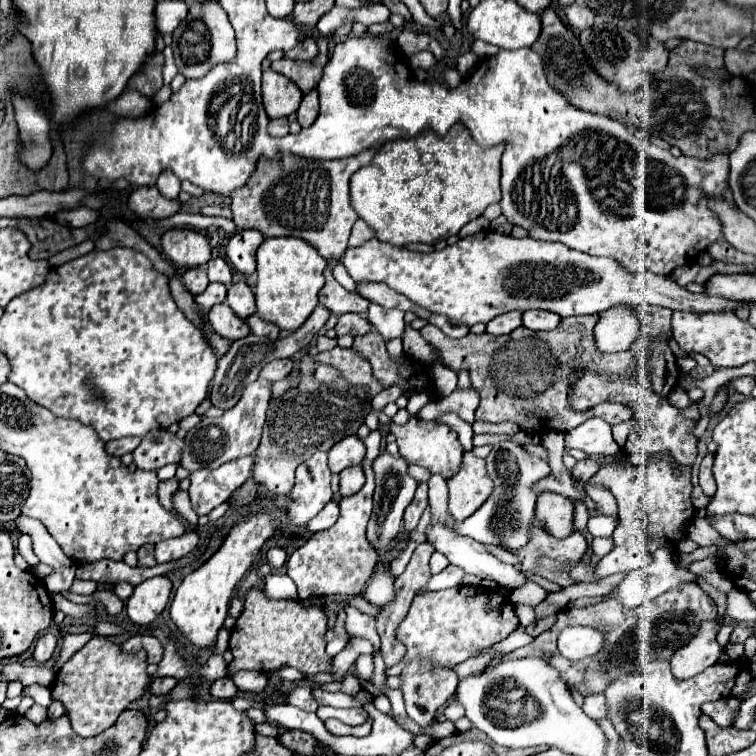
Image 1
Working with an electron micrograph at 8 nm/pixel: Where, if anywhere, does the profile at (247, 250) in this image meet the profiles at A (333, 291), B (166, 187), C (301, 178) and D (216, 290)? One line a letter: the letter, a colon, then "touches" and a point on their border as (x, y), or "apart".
A: apart
B: apart
C: touches (255, 229)
D: apart

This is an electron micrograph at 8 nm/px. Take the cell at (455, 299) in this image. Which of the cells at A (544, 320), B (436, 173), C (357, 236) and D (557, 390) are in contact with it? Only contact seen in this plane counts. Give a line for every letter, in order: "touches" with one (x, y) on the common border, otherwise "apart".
A: touches (544, 310)
B: touches (388, 242)
C: touches (361, 244)
D: touches (581, 315)

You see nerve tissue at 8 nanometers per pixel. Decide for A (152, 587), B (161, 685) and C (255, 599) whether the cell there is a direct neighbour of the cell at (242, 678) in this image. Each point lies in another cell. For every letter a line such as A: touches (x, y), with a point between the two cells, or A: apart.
A: apart
B: apart
C: touches (246, 670)

